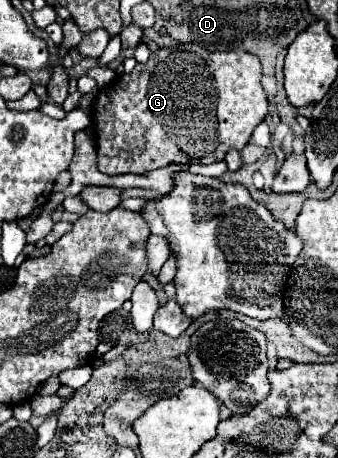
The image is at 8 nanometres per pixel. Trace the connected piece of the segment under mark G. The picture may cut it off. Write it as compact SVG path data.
M179 43L175 47L161 47L159 51L151 53L147 63L137 63L129 75L119 75L111 85L101 89L95 97L91 107L91 115L95 119L95 137L97 137L97 163L99 171L107 175L121 175L121 173L147 173L157 167L169 163L215 163L223 161L229 149L241 151L253 133L253 129L265 119L267 115L267 97L261 87L261 63L255 55L247 51L207 51L193 43Z

